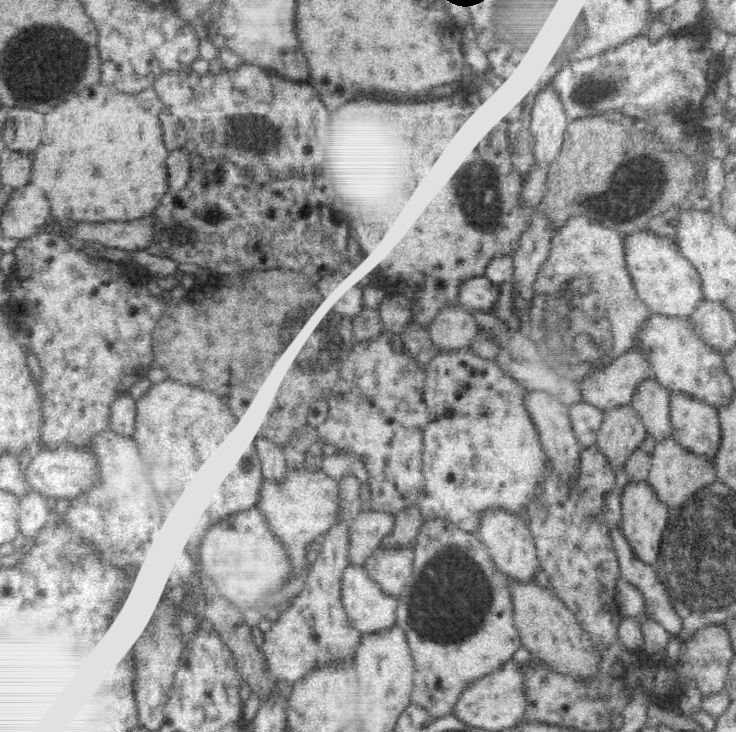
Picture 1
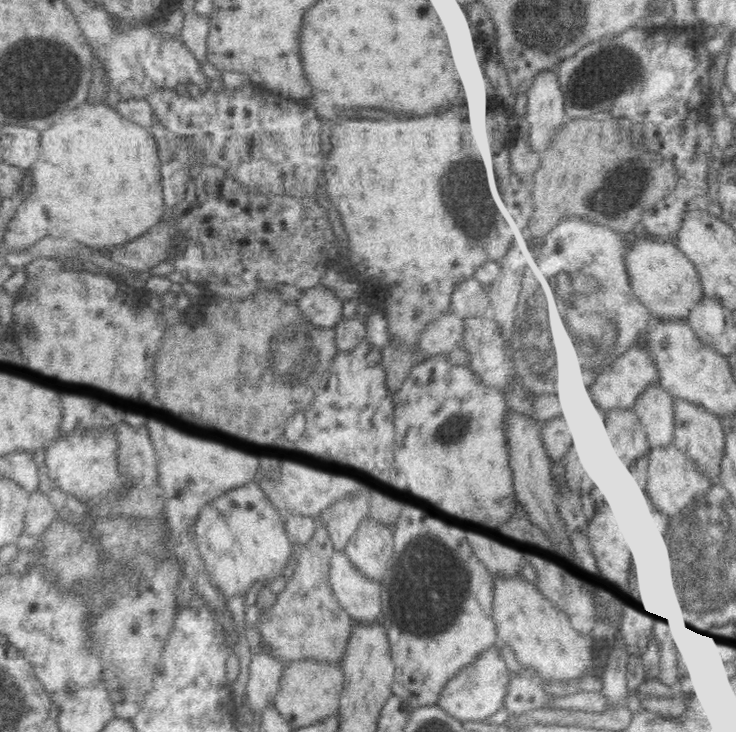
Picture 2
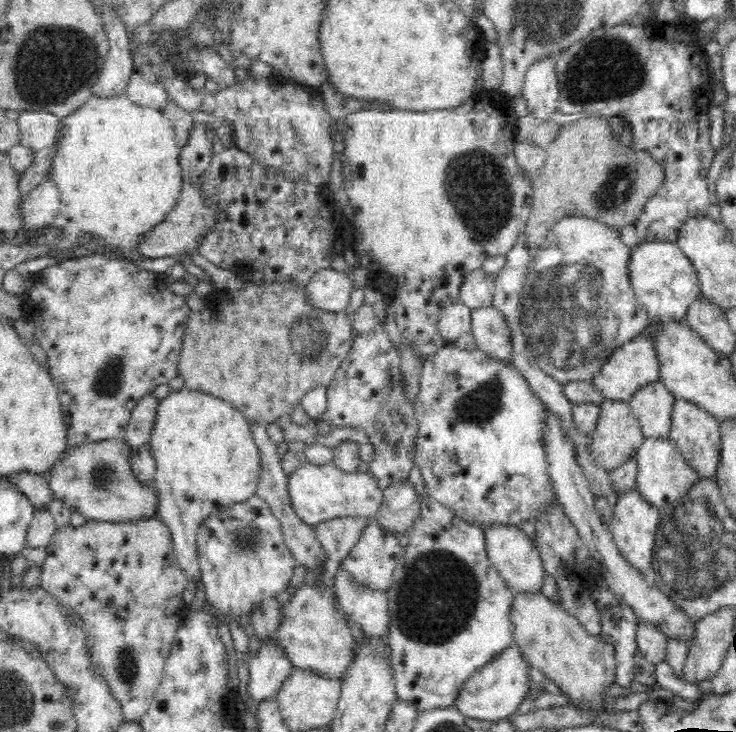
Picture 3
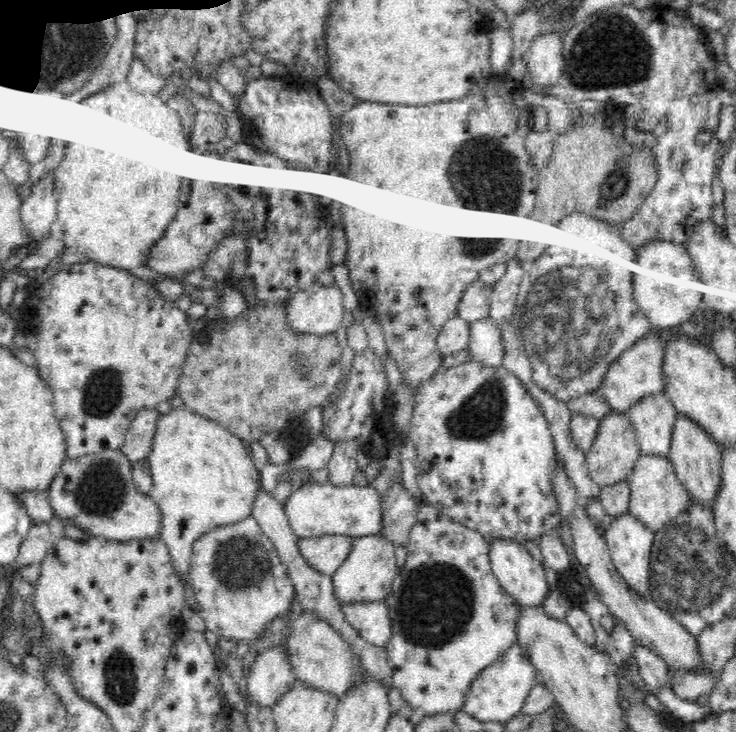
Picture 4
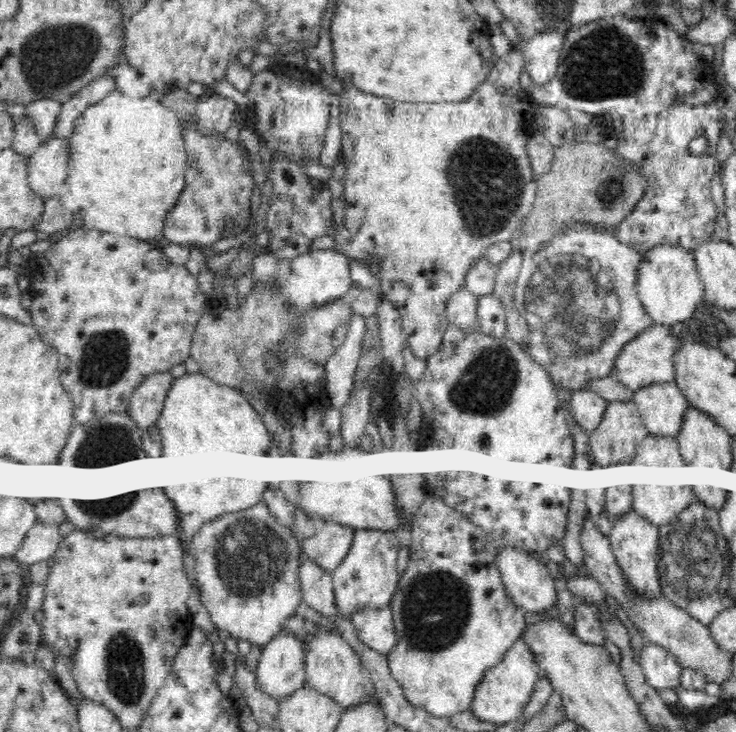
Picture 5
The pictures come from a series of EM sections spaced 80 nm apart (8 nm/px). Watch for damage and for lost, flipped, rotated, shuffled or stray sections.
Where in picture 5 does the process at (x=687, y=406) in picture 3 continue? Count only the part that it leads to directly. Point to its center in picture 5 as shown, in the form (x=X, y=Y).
(x=707, y=448)

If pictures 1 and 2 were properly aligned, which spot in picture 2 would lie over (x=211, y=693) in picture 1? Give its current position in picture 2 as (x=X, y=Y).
(x=197, y=677)

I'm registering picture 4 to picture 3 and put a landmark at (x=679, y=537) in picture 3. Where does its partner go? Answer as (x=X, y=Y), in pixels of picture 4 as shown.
(x=673, y=555)

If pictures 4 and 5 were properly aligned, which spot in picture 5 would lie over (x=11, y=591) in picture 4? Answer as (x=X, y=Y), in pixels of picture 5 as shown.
(x=16, y=586)

